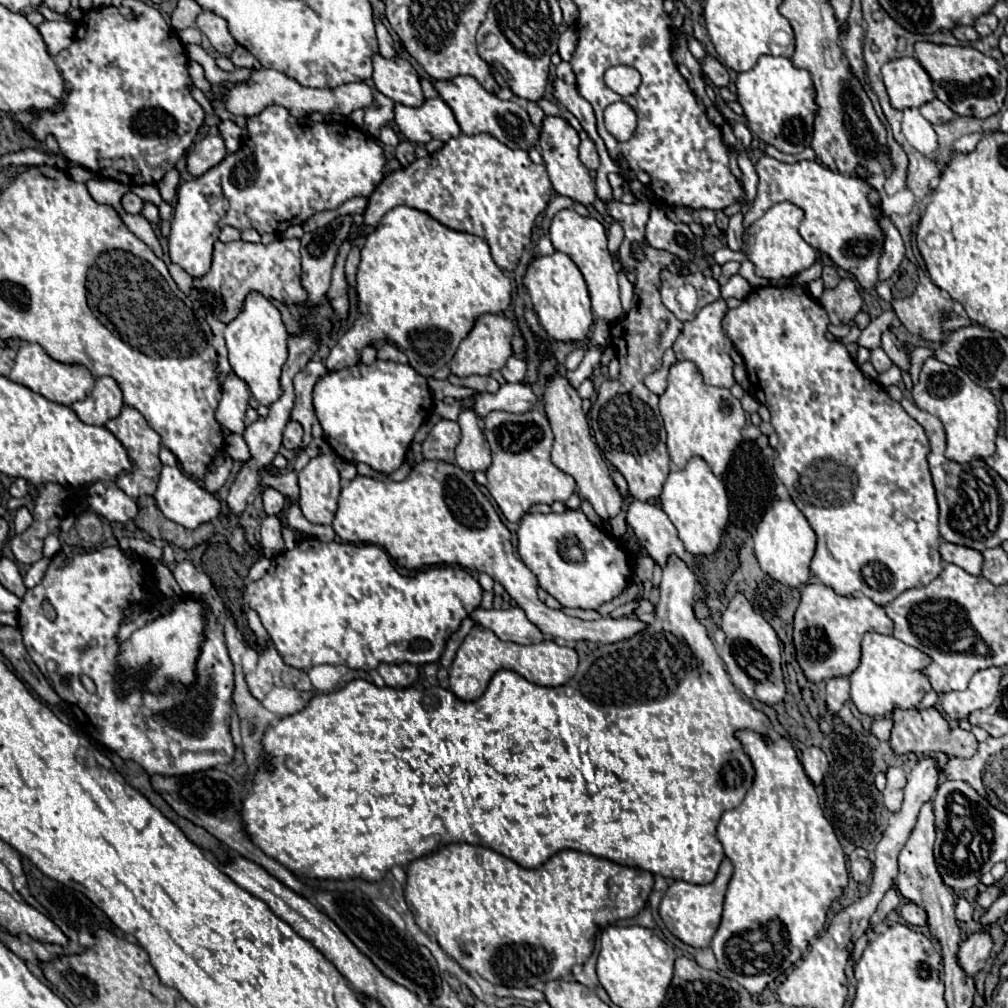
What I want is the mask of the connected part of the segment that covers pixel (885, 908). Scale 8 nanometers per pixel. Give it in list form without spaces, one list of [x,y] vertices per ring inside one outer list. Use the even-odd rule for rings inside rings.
[[[890,889],[890,891],[884,895],[884,899],[878,903],[874,915],[870,917],[870,929],[874,929],[878,923],[882,923],[882,921],[886,919],[886,915],[898,907],[898,903],[900,903],[900,895],[898,895],[898,891]]]

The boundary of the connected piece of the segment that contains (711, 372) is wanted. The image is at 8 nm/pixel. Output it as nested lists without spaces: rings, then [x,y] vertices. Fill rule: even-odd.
[[[720,297],[720,301],[714,301],[710,305],[706,305],[692,321],[686,321],[682,327],[682,333],[678,335],[676,343],[674,343],[674,353],[678,357],[678,361],[692,361],[696,363],[696,367],[700,369],[700,373],[704,375],[704,383],[706,385],[714,385],[714,387],[732,387],[734,385],[734,363],[728,355],[728,347],[730,347],[730,339],[722,327],[724,315],[726,315],[728,307],[724,303],[724,299]]]

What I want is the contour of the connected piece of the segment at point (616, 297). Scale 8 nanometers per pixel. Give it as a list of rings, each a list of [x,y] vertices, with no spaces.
[[[562,209],[554,215],[552,225],[550,225],[550,241],[556,251],[566,253],[582,271],[590,299],[592,299],[592,311],[606,323],[618,319],[622,315],[622,305],[620,305],[620,289],[618,289],[618,273],[612,265],[612,255],[608,253],[606,245],[606,231],[604,227],[592,219],[592,217],[580,217],[576,211]]]

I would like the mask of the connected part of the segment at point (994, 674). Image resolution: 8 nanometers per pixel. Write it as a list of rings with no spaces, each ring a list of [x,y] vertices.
[[[990,667],[984,671],[978,671],[966,691],[950,691],[940,695],[940,705],[948,719],[960,721],[968,717],[976,709],[986,709],[998,695],[1002,679],[1002,669]]]

